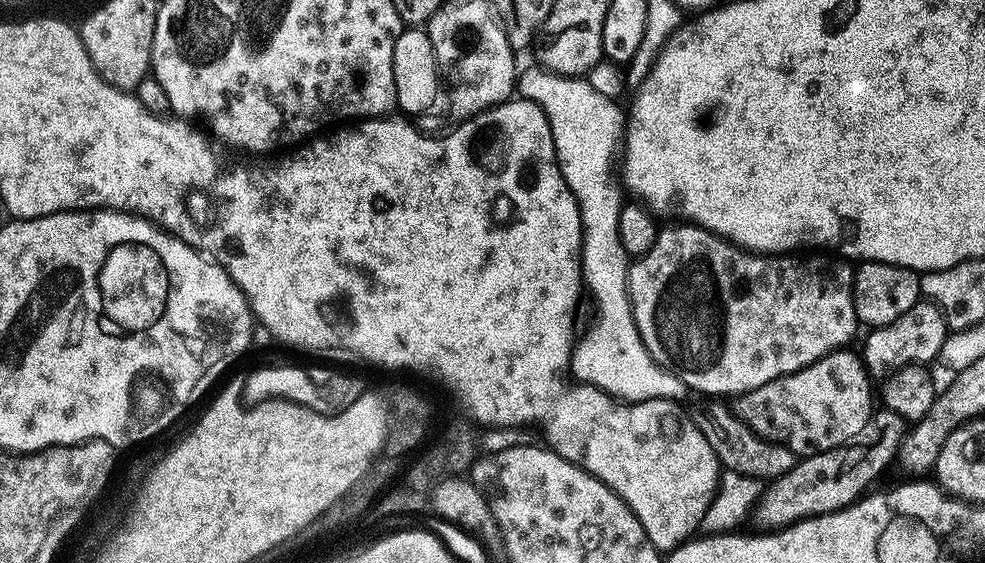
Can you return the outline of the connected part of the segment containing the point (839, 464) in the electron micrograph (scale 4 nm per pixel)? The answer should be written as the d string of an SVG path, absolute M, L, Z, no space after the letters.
M898 414L888 416L888 432L884 432L884 440L878 436L870 439L869 444L864 442L853 442L843 444L834 450L819 452L813 456L797 459L796 465L786 474L777 477L765 491L759 505L758 512L768 519L768 528L779 530L797 524L800 520L807 520L809 516L825 515L828 512L838 511L839 508L850 507L853 503L865 495L873 487L872 483L883 474L888 463L897 459L900 450L900 441L896 438L896 432L905 435L906 421L902 418L896 420Z

